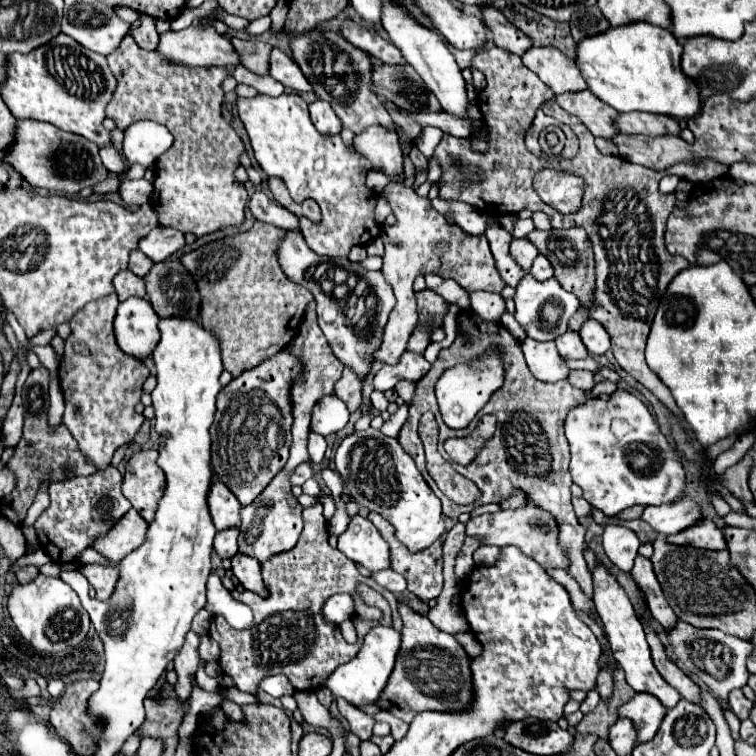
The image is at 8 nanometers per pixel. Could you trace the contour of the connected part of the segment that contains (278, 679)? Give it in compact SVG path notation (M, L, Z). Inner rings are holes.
M266 676L260 682L260 688L268 694L272 694L274 698L280 698L282 694L294 694L294 686L290 684L288 678L284 676Z

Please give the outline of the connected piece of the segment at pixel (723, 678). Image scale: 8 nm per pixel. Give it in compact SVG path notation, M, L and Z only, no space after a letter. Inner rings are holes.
M678 620L674 624L674 630L664 630L670 646L674 648L678 660L690 670L694 672L706 686L708 690L722 702L722 712L724 718L730 726L732 738L738 738L738 730L740 730L740 720L736 718L736 714L726 706L728 704L728 694L736 688L742 688L748 682L748 668L746 668L746 660L752 654L752 642L750 640L742 640L742 638L734 638L728 636L720 630L706 630L706 628L696 628L690 626L682 620ZM702 648L702 652L700 652Z

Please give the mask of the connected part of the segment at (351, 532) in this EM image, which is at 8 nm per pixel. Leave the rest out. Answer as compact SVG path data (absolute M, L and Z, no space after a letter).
M356 514L352 516L348 528L338 536L338 550L344 552L350 560L360 562L370 572L388 568L388 544L376 530L376 526Z

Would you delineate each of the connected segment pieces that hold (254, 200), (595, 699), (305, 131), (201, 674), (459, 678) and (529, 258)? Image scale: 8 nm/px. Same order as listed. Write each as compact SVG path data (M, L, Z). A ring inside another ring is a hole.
M262 190L252 194L248 206L252 210L252 216L260 222L268 222L284 230L298 228L298 218L292 212L288 212L284 206L280 206L276 200L266 196Z
M590 690L590 692L588 692L588 696L586 696L586 700L584 700L584 702L582 702L582 706L580 706L580 712L582 712L582 714L592 712L592 710L598 706L598 702L600 702L598 692L596 692L596 690Z
M258 94L254 98L236 98L236 108L242 124L246 126L250 144L254 148L254 156L262 170L268 176L278 176L286 182L290 196L296 202L302 202L304 198L312 198L320 204L322 208L322 220L312 222L312 220L300 220L300 230L308 242L308 246L320 254L320 256L330 256L330 258L346 258L350 248L360 244L368 244L368 240L374 240L380 232L380 226L374 222L374 206L376 206L376 194L366 188L364 176L368 170L372 170L370 162L358 154L354 148L346 148L340 140L340 134L334 136L324 136L320 134L312 120L308 118L308 104L298 96L298 94L280 94L278 98Z
M203 661L200 662L195 676L196 682L201 688L209 692L216 692L218 690L219 683L217 679L211 678L205 673L205 663Z
M398 604L400 618L404 622L402 628L402 646L398 650L396 666L390 676L390 682L386 686L386 694L382 694L382 702L378 704L384 710L390 710L398 718L402 718L406 724L412 722L412 718L418 712L424 710L462 710L466 702L470 702L470 668L468 668L468 654L456 654L460 650L460 644L452 636L440 638L440 630L432 626L427 615L414 612L412 608ZM418 636L422 646L418 648ZM428 638L428 648L424 648L424 642ZM432 644L436 648L442 648L452 654L432 654Z
M528 238L512 240L512 244L510 244L510 256L524 268L524 272L530 272L532 262L538 256L538 248L534 248Z

